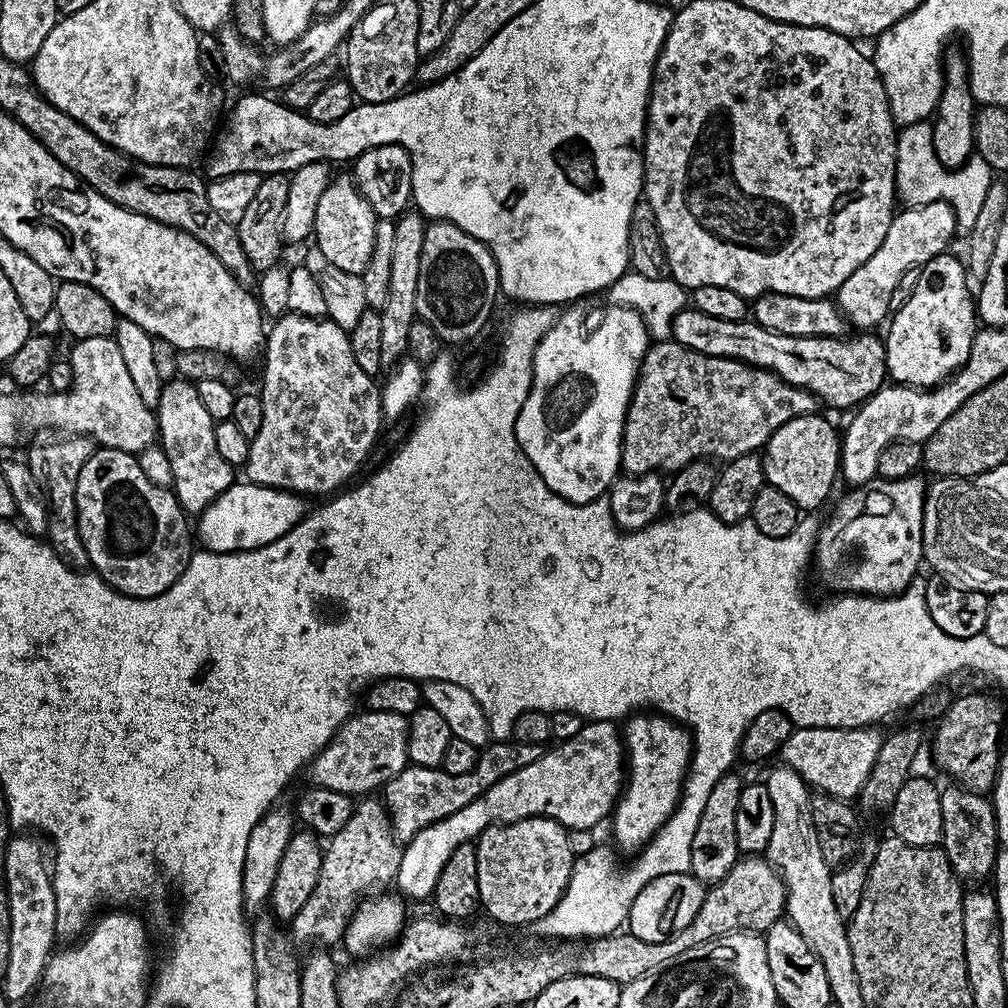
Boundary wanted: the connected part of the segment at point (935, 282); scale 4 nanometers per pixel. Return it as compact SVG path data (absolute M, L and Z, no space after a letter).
M948 255L935 256L924 264L910 302L895 312L887 325L884 349L888 376L896 379L893 381L897 385L925 390L935 388L968 361L972 337L978 331L978 313L965 261Z

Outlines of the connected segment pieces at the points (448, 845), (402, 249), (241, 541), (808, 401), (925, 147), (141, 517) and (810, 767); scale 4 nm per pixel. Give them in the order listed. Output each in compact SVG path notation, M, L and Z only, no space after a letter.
M610 720L585 723L583 730L574 734L574 738L559 741L552 746L556 748L549 747L543 756L530 762L530 766L522 766L522 770L514 770L514 774L506 774L506 778L494 782L490 790L474 798L470 806L462 806L462 810L450 814L450 818L442 818L426 826L426 830L419 832L409 844L403 845L398 874L394 881L395 887L400 887L399 891L405 897L413 896L416 900L427 901L436 889L438 874L442 874L442 866L450 862L450 854L454 854L458 845L475 841L491 824L509 824L531 816L548 816L569 830L592 830L595 829L595 824L600 824L603 820L605 823L611 817L626 783L626 749L621 729L616 727L617 725Z
M415 210L405 211L396 217L395 222L394 255L390 269L390 295L386 298L386 306L378 309L382 318L382 362L380 367L384 370L391 369L405 359L410 338L410 326L414 326L414 322L418 319L416 314L418 270L422 270L422 242L426 227L425 217Z
M246 480L234 482L206 511L199 513L194 526L197 543L208 552L226 553L261 548L291 530L308 512L299 493L264 487Z
M656 342L644 355L640 375L636 377L636 389L624 419L620 467L627 475L641 476L647 472L671 474L695 460L731 462L742 454L759 453L778 426L786 426L786 422L799 416L811 416L817 408L815 396L779 380L764 368L698 354L675 342Z
M931 123L906 124L896 137L896 190L901 205L917 208L930 202L944 200L954 210L957 229L966 234L978 219L986 190L990 190L994 173L978 155L971 155L960 168L944 168L934 154Z
M101 446L97 447L94 455L86 462L86 466L82 466L82 474L78 474L76 479L76 531L79 532L80 541L88 555L88 564L94 569L95 575L102 577L111 588L121 592L123 596L137 596L141 600L142 598L162 594L167 588L174 586L174 582L182 574L182 570L186 570L186 566L194 554L194 536L190 531L190 522L188 526L187 519L189 520L189 517L181 508L180 503L176 501L175 491L172 488L154 486L154 482L150 482L150 478L146 478L146 474L142 474L140 461L133 453Z
M879 727L867 728L796 728L780 747L778 756L787 767L793 768L800 775L809 789L825 796L833 796L835 800L852 802L859 797L866 778L870 778L870 770L874 768L874 758L878 758L878 750L882 739Z

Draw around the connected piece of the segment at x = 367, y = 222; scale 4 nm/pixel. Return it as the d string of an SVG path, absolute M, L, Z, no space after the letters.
M351 175L329 179L326 190L322 190L322 198L318 198L318 210L314 213L312 230L315 247L320 248L326 259L338 266L338 270L360 276L366 270L366 262L370 262L370 254L374 250L377 219L370 202L362 198Z

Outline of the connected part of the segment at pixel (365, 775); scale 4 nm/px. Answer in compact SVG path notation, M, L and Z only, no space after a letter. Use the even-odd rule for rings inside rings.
M357 711L336 731L332 740L312 763L306 773L313 785L326 790L345 792L353 798L383 789L402 769L409 767L408 717L389 712ZM364 792L364 793L363 793Z

